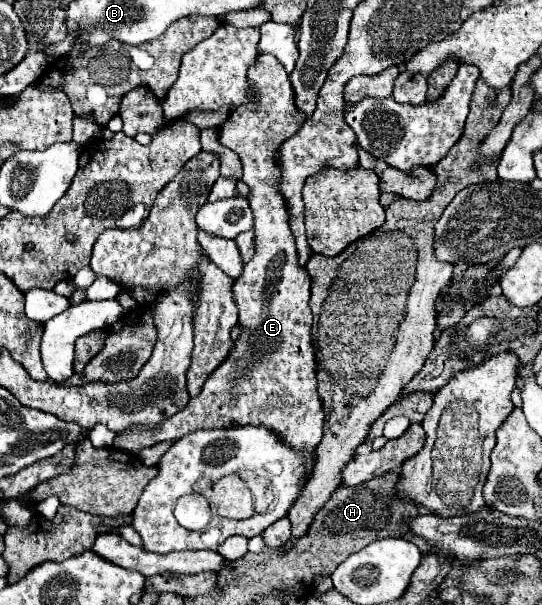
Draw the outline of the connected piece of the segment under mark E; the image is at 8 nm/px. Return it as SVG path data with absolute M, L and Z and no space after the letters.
M260 53L252 67L248 69L248 89L256 95L256 103L240 105L230 113L230 117L218 129L220 145L232 149L244 167L242 181L250 187L250 207L254 213L254 231L256 231L256 253L252 261L244 265L244 273L232 285L234 303L240 311L240 325L244 325L244 337L234 343L234 351L230 353L228 361L216 369L208 381L204 383L198 397L190 399L180 413L164 419L158 425L132 425L130 429L118 433L114 437L114 447L126 453L136 455L140 449L150 447L154 443L166 439L180 439L194 429L220 429L232 425L264 425L280 433L298 453L306 455L322 441L322 425L324 425L324 411L322 401L318 397L318 383L316 383L316 355L312 347L312 311L308 307L310 301L310 275L306 269L300 269L296 261L296 245L292 241L292 231L288 229L288 211L280 193L276 193L276 181L280 171L276 169L276 149L294 133L298 133L300 125L304 125L306 117L294 105L294 91L284 71L284 65L270 55Z

